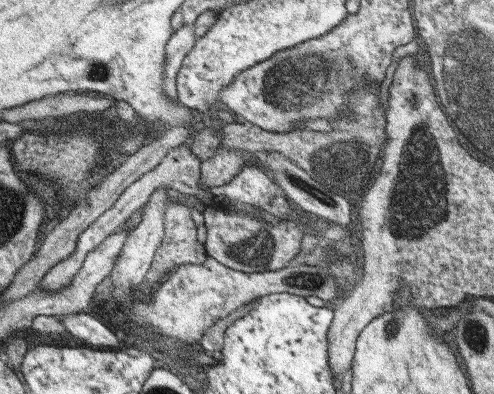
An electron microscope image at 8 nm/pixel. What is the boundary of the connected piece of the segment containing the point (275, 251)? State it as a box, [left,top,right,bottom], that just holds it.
[264,220,303,271]

